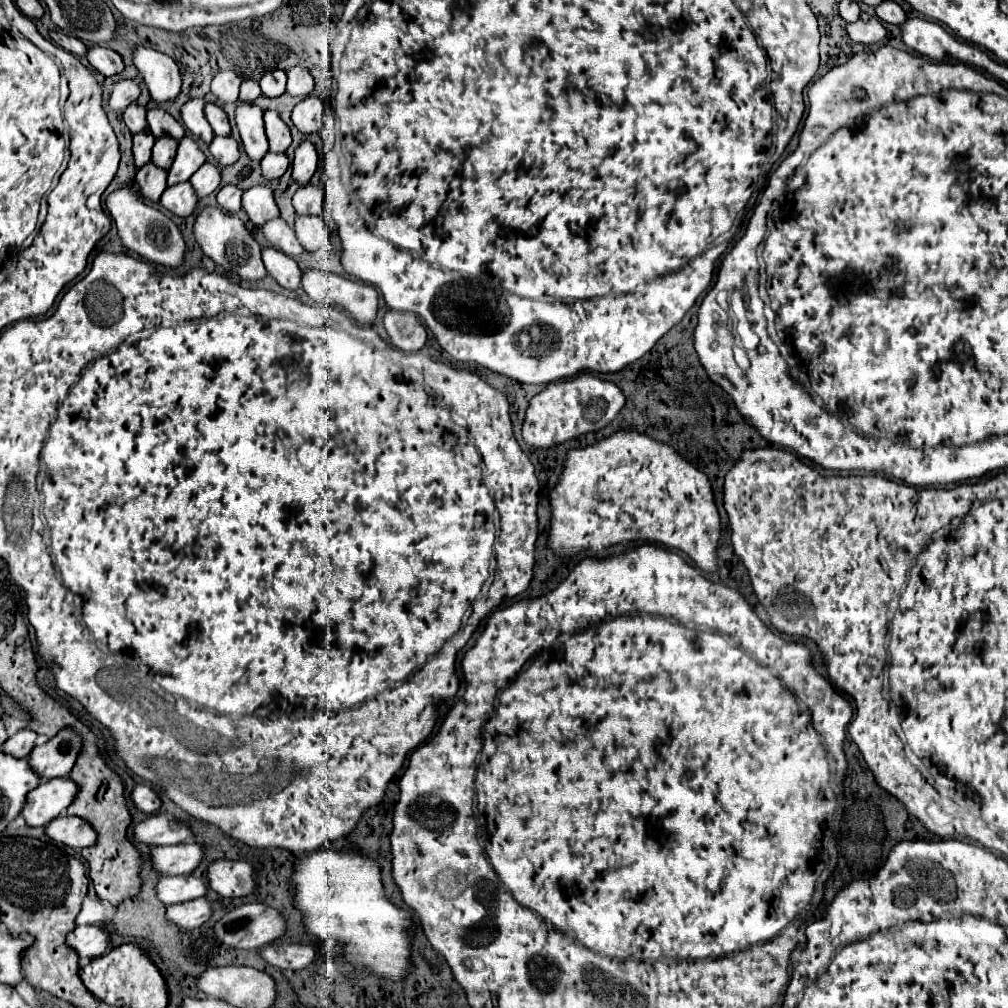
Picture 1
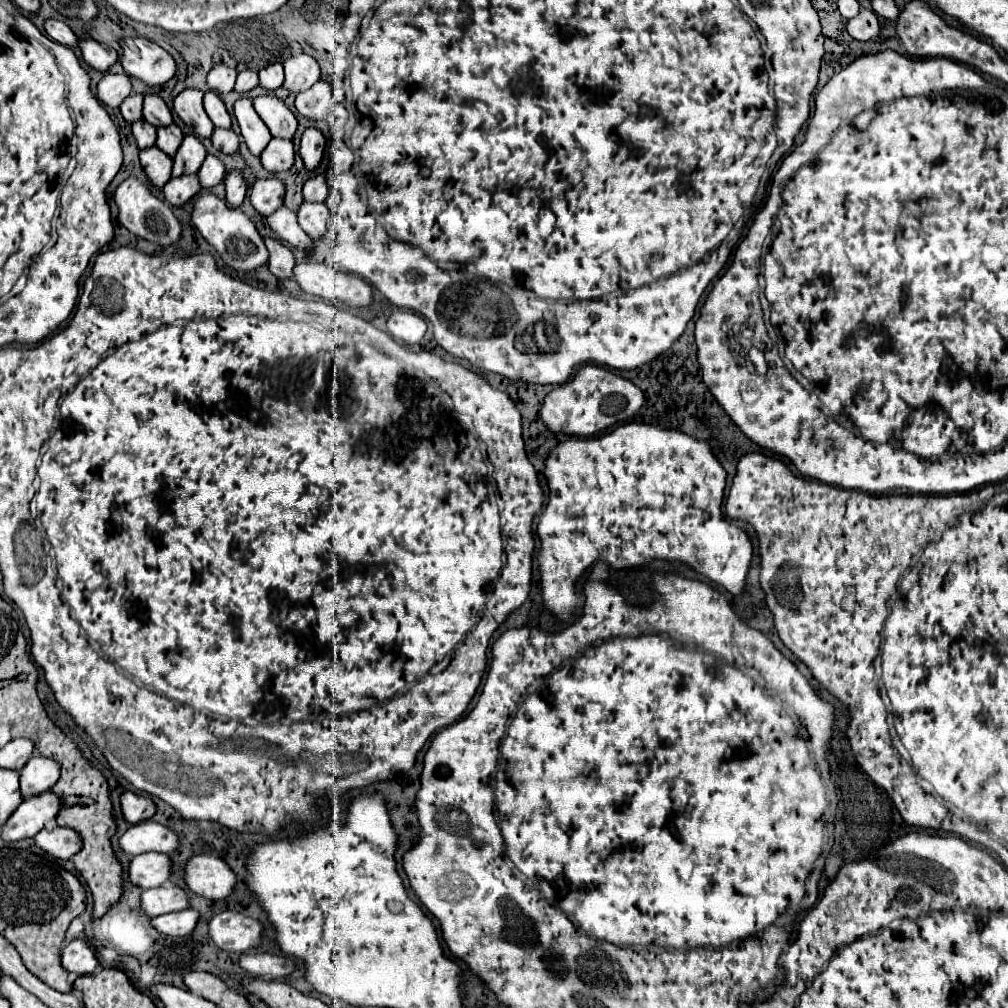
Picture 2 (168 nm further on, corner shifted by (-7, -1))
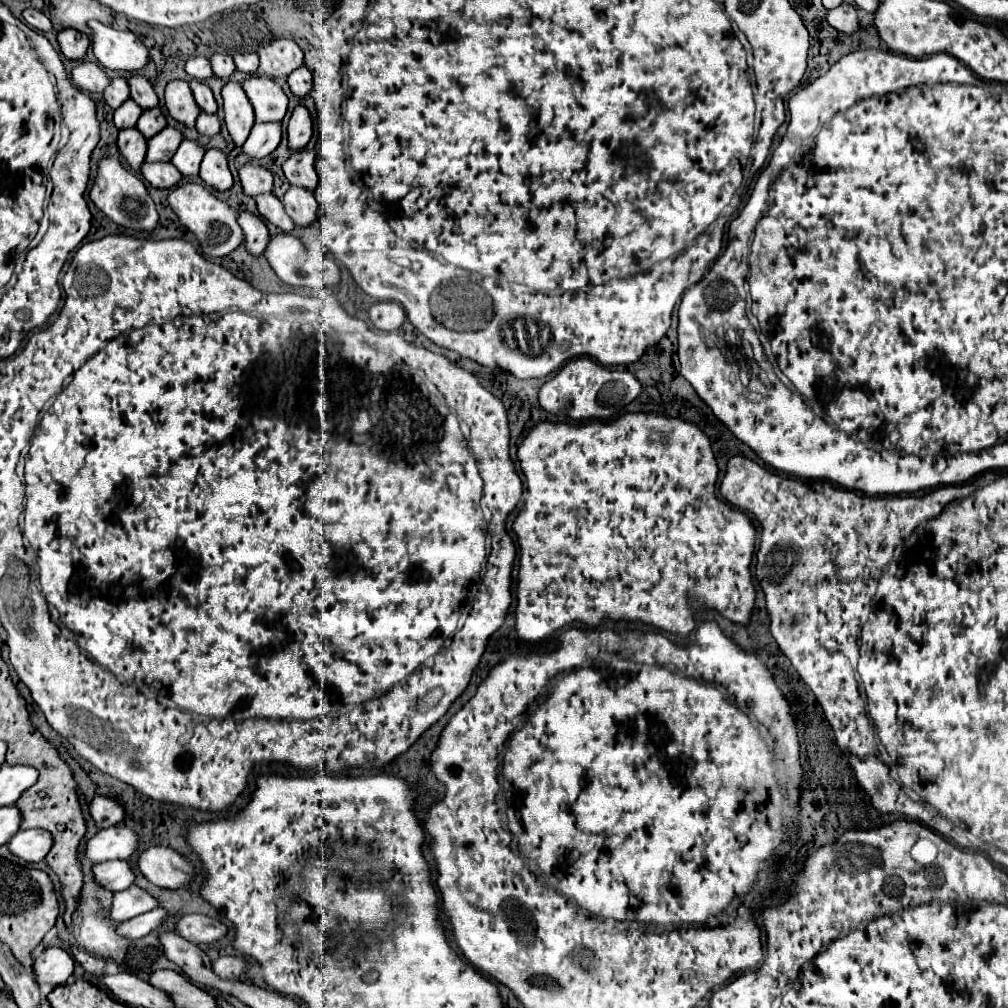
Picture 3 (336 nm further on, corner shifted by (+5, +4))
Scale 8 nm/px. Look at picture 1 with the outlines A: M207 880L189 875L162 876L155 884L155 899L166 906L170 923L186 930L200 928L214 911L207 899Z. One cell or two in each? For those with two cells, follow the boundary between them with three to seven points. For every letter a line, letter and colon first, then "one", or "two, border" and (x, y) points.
A: two, border (205, 896), (202, 895), (166, 906)

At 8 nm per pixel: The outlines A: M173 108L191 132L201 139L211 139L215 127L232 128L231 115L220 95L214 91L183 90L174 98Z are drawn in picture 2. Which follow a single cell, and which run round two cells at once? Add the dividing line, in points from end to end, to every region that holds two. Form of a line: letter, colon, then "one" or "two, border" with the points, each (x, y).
A: two, border (204, 93), (203, 108), (215, 126)

